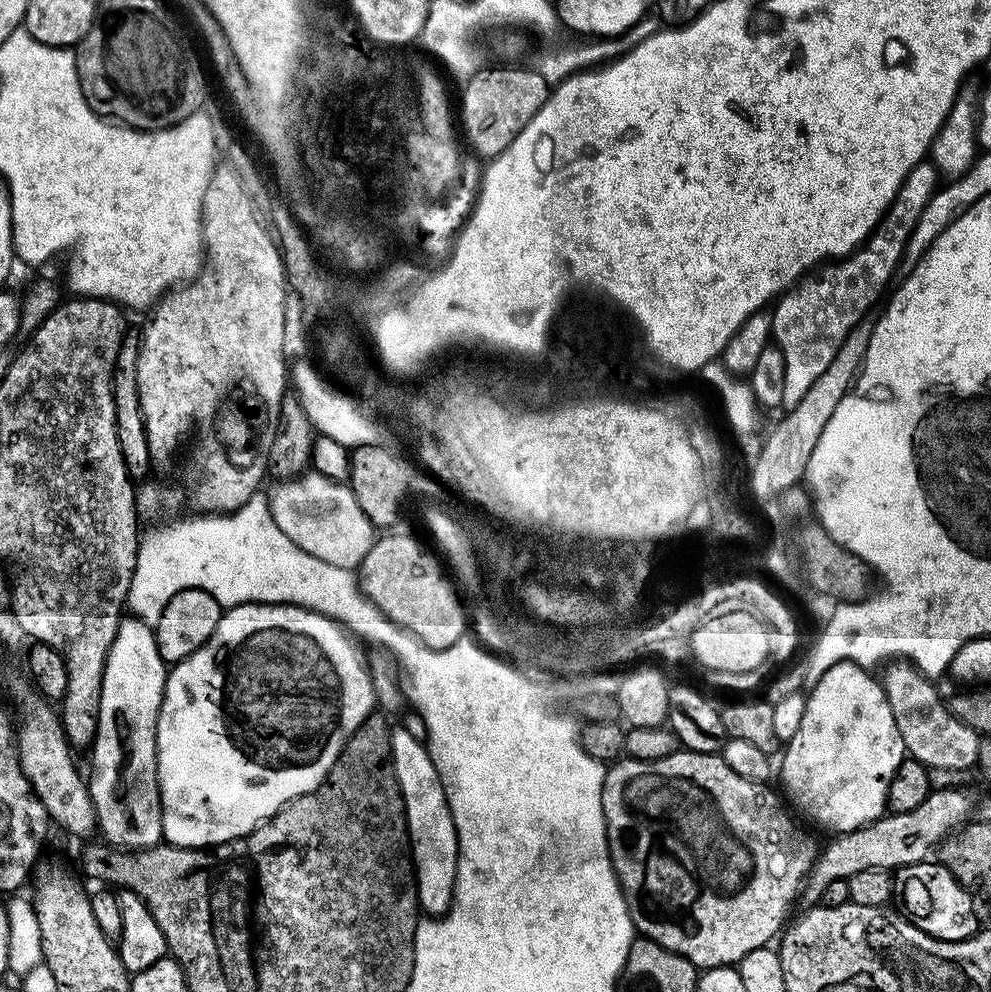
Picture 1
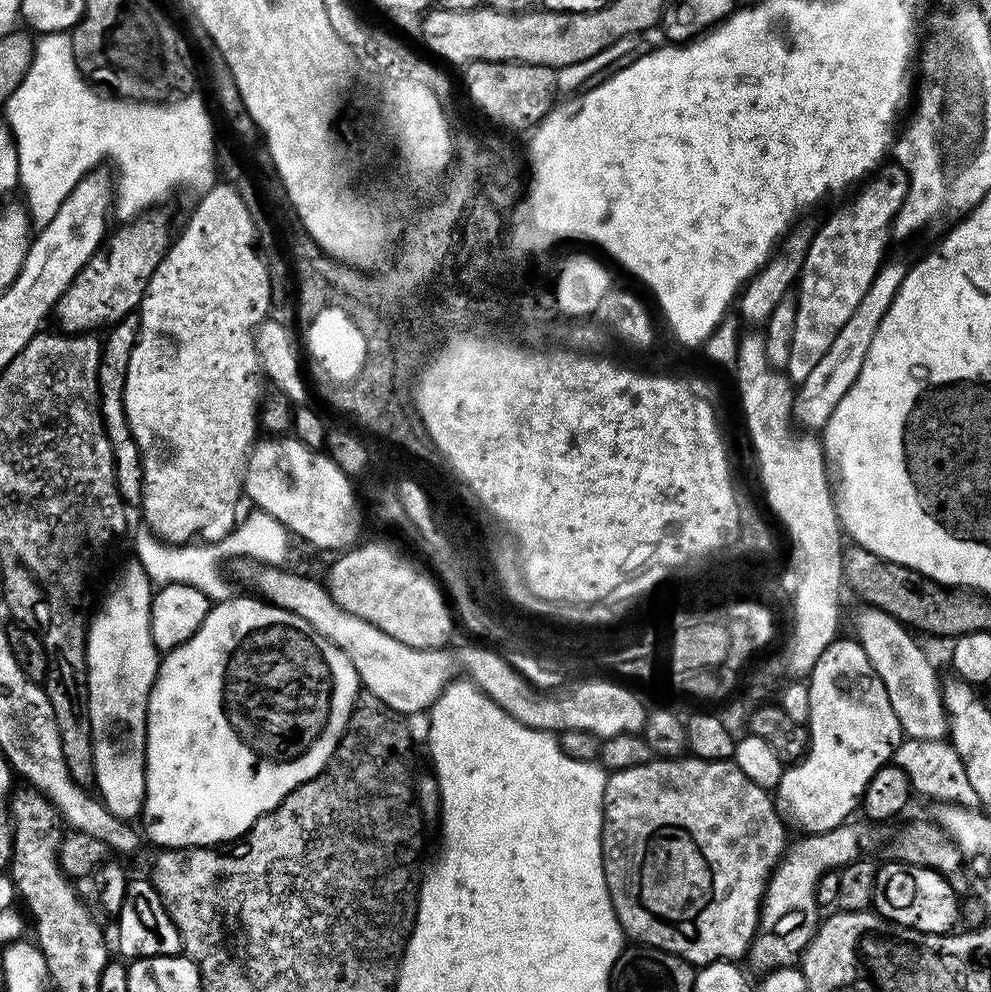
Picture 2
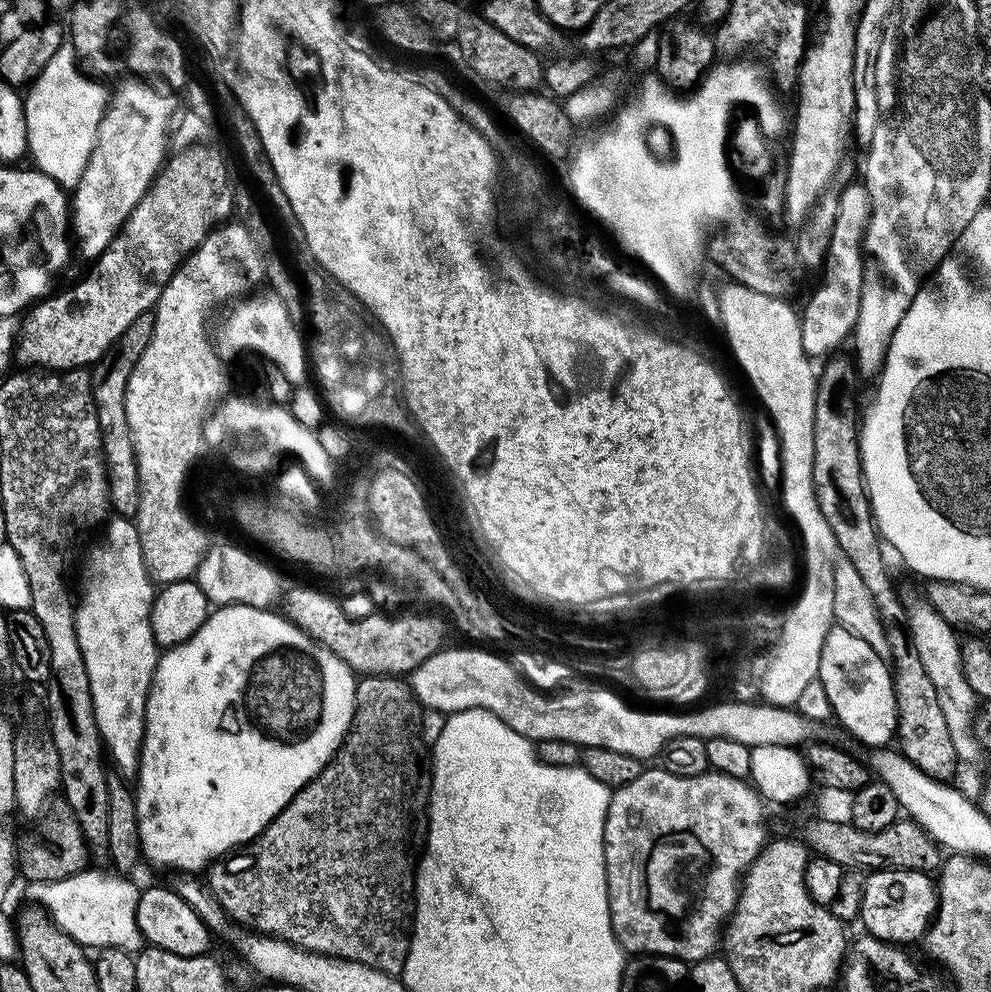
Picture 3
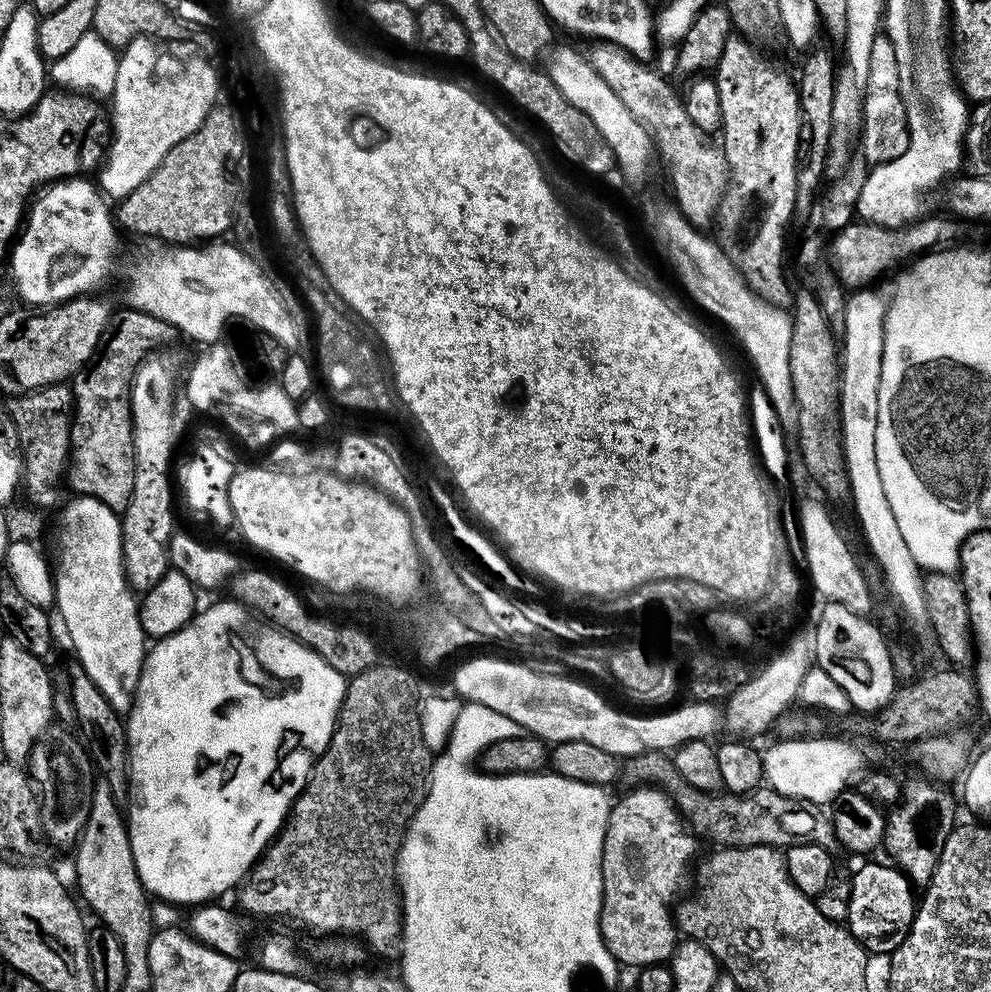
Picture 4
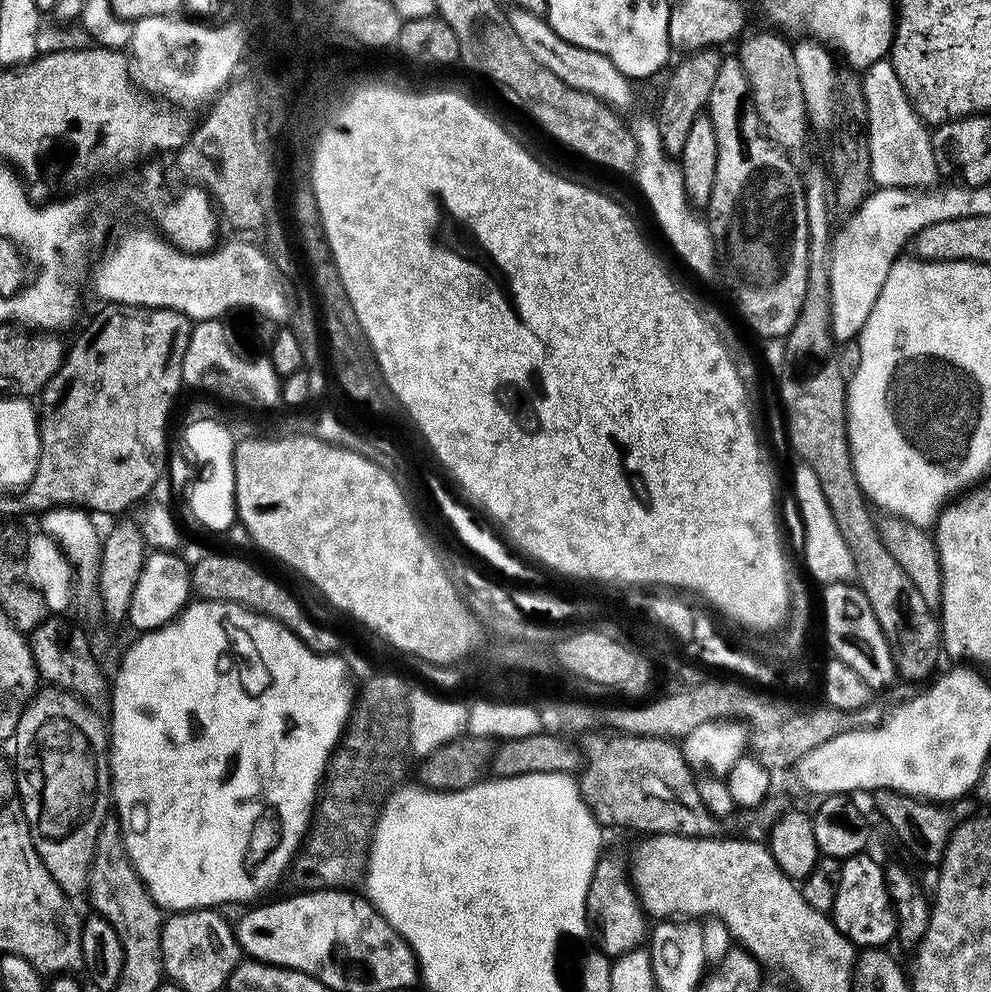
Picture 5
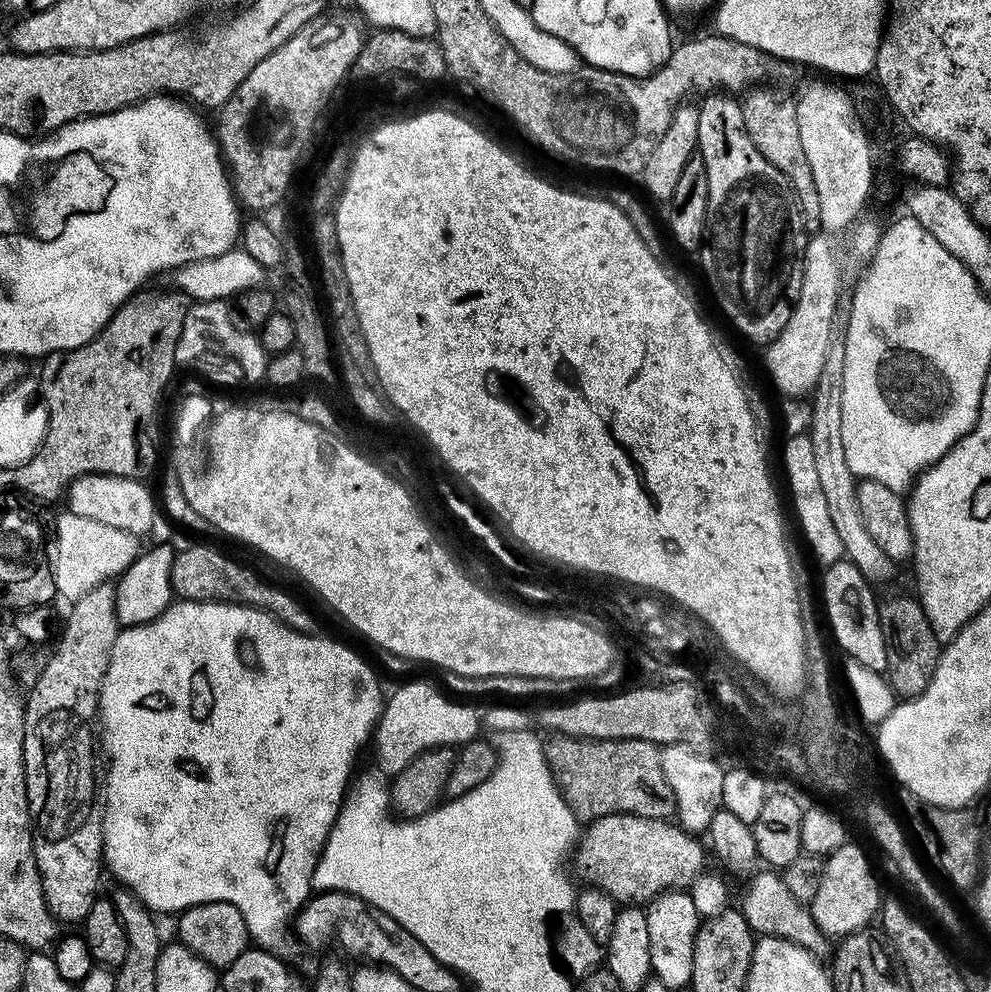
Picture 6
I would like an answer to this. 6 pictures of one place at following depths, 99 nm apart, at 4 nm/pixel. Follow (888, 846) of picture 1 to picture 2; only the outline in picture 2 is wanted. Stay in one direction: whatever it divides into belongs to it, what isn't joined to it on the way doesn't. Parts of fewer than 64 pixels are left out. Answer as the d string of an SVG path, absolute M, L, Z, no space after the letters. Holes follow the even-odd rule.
M845 822L832 832L801 835L797 844L789 843L779 864L768 878L768 887L760 906L760 923L755 938L746 953L746 960L759 974L795 965L805 947L815 936L822 920L816 902L816 887L822 874L839 870L857 859L860 852L860 832Z

